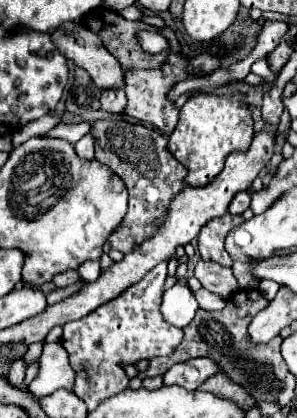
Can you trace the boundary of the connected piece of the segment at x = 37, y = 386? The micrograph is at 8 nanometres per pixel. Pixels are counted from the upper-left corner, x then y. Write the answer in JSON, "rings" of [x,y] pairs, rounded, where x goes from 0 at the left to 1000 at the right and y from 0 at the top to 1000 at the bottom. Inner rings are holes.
{"rings":[[[148,821],[148,840],[135,854],[135,892],[94,921],[94,935],[121,950],[175,945],[189,931],[242,931],[249,926],[249,888],[229,868],[229,844],[209,821]]]}

